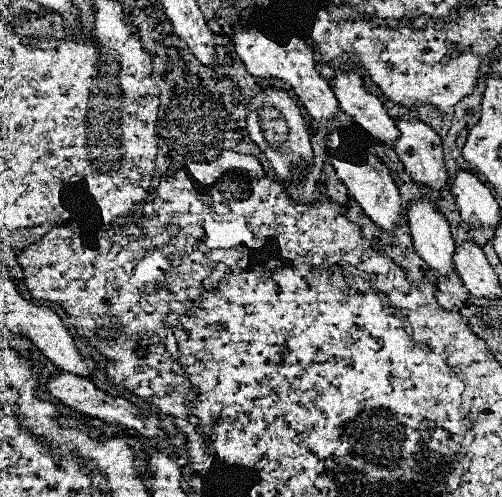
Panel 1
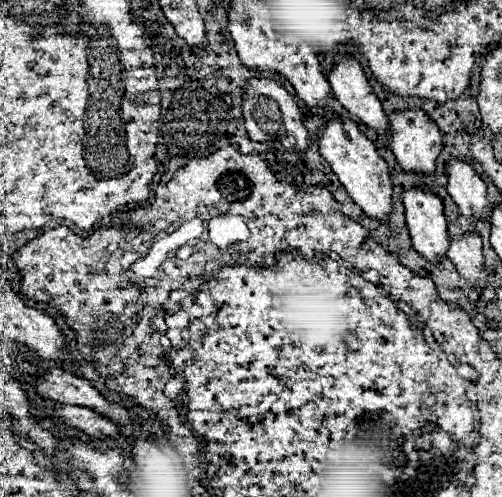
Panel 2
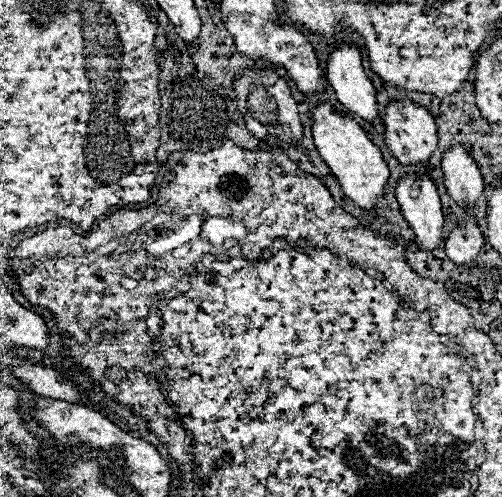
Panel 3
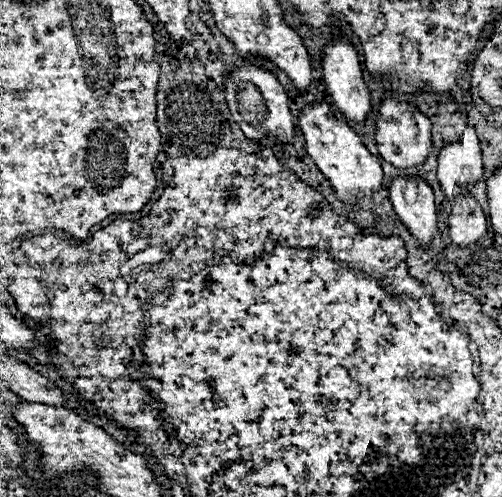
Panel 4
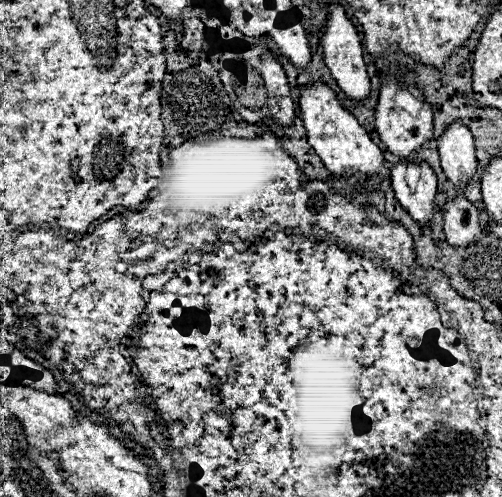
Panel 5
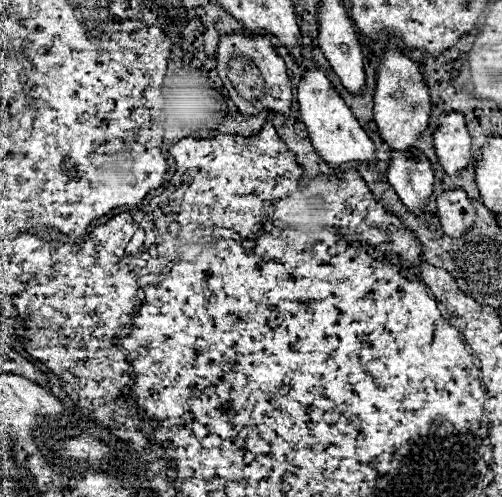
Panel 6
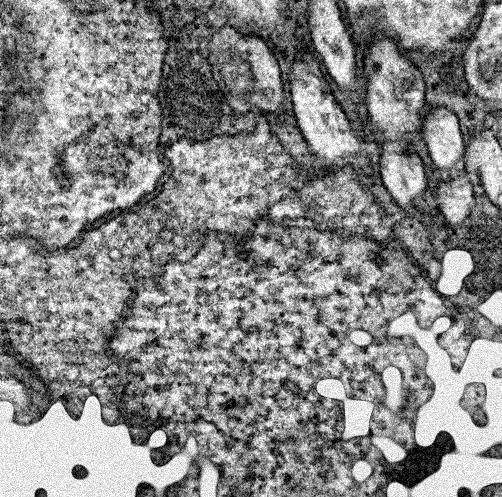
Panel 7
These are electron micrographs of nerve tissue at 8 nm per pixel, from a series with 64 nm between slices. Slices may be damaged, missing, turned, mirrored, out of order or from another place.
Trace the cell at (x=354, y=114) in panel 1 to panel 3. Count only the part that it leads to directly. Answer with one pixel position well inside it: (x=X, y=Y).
(x=346, y=75)

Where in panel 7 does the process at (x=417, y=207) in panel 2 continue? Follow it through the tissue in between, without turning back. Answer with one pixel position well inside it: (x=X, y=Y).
(x=402, y=171)

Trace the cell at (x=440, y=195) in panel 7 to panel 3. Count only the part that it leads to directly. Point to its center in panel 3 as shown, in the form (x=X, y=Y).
(x=463, y=246)

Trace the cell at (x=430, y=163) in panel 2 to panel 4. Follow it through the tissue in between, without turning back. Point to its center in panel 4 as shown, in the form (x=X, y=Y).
(x=404, y=138)

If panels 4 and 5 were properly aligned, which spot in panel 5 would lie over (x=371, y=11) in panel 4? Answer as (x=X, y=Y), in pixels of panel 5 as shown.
(x=374, y=2)

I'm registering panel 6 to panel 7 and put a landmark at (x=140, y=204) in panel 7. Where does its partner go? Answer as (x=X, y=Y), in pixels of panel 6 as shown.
(x=146, y=201)

